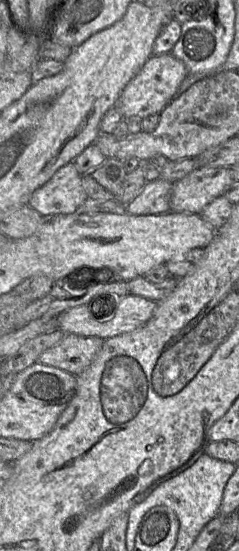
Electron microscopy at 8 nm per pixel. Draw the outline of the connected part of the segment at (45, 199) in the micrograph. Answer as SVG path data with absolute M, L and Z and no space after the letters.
M73 162L64 165L47 183L33 192L28 205L45 218L75 213L89 200L82 186L81 177Z

